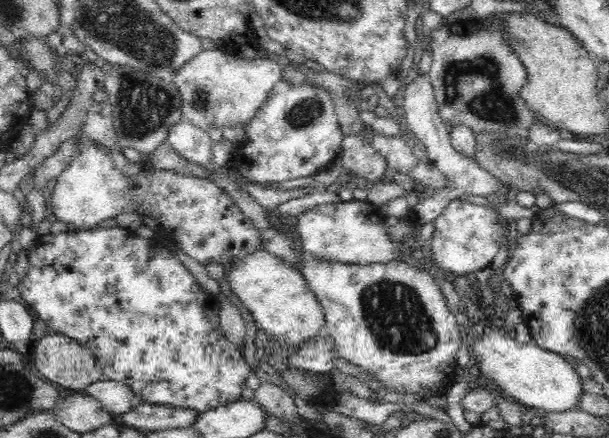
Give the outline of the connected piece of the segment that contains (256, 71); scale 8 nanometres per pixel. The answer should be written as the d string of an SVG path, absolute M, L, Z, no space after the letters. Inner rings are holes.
M225 48L202 49L182 62L173 81L183 98L184 118L192 125L207 130L214 124L220 129L228 124L248 122L260 104L268 98L272 86L283 78L284 62L267 58L246 58L236 50L225 53Z

